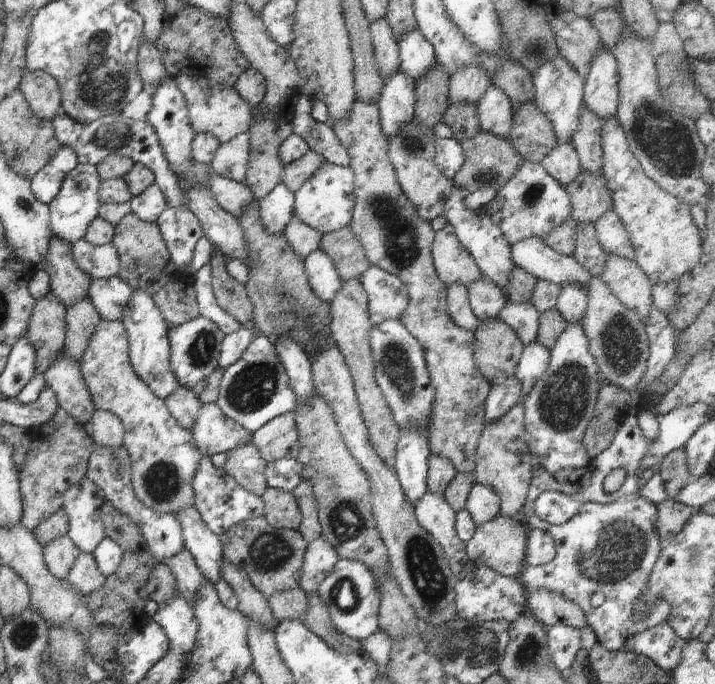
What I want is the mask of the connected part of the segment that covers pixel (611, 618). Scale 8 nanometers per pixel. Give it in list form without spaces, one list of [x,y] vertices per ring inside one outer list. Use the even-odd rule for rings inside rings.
[[[544,470],[532,476],[522,508],[524,524],[528,528],[548,532],[556,548],[556,558],[549,564],[525,565],[517,575],[517,580],[526,592],[548,588],[576,602],[600,646],[608,652],[622,650],[628,636],[664,622],[669,619],[671,612],[670,604],[664,598],[656,598],[654,604],[648,604],[646,616],[638,620],[634,617],[634,610],[648,588],[648,578],[662,551],[663,543],[656,530],[657,505],[639,495],[606,505],[588,502],[574,516],[566,516],[560,525],[550,525],[534,514],[534,500],[546,489],[566,496],[578,490],[578,486],[578,483],[562,484]],[[596,592],[602,592],[604,596],[604,602],[598,608],[592,606]]]

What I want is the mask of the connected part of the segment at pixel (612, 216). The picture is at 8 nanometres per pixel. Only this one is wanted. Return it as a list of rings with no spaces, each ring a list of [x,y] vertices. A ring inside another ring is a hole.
[[[614,210],[600,216],[595,223],[595,234],[604,253],[635,260],[636,254],[629,241],[630,236]]]

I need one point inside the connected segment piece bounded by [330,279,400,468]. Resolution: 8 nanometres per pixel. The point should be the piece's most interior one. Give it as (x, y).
(350, 325)

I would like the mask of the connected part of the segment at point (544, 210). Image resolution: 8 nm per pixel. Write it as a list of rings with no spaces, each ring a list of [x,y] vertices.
[[[525,161],[497,191],[496,197],[485,205],[487,216],[500,228],[510,245],[532,236],[543,240],[552,228],[571,218],[571,200],[565,187],[549,176],[540,163],[531,161]]]

